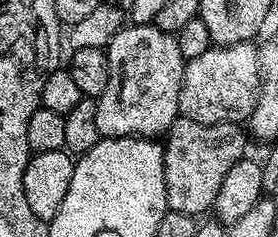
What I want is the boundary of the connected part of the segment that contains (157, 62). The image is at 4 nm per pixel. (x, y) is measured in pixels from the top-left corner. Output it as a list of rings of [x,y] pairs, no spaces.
[[[152,24],[125,27],[110,40],[107,45],[109,56],[109,79],[107,89],[97,99],[95,120],[99,123],[102,138],[152,138],[160,139],[169,133],[171,124],[179,116],[179,92],[185,75],[186,59],[179,52],[179,44],[175,34],[163,32]]]

